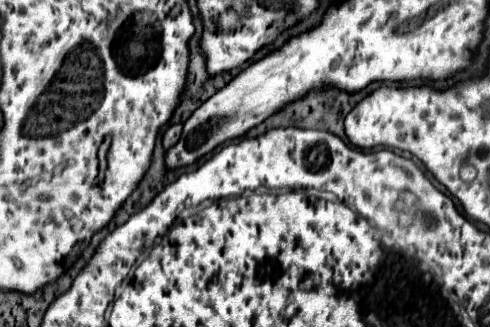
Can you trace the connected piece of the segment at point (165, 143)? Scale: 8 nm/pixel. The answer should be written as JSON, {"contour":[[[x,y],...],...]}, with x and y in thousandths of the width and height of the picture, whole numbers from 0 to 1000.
{"contour":[[[347,379],[331,410],[331,453],[335,459],[351,453],[351,440],[359,440],[359,428],[367,422],[367,404],[371,404],[371,379]]]}

